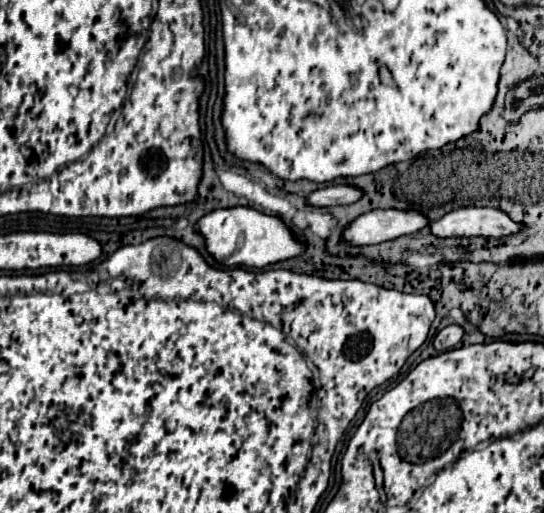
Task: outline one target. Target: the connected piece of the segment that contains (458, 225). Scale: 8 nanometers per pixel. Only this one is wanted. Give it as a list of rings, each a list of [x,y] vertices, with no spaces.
[[[467,206],[457,208],[445,214],[441,220],[431,224],[431,232],[439,238],[451,236],[511,236],[513,232],[521,232],[525,224],[517,224],[509,220],[507,212],[497,208],[481,208],[481,206]]]

